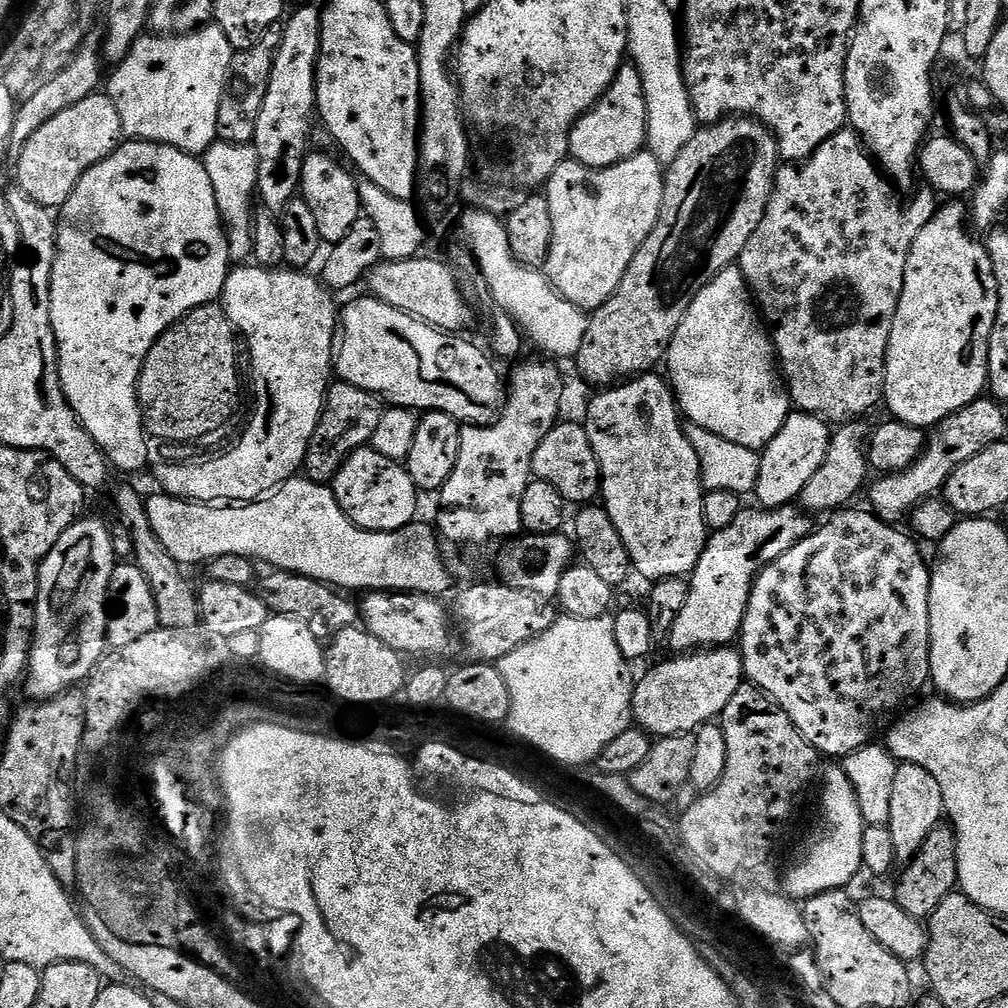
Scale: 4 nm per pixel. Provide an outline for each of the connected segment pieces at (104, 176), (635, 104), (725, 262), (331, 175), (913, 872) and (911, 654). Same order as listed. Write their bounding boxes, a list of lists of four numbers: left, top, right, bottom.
[[50,139,230,472],[568,62,648,168],[574,118,778,390],[298,150,362,246],[894,823,958,921],[738,506,932,758]]

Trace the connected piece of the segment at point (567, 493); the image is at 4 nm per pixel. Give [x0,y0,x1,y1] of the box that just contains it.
[532,422,600,505]

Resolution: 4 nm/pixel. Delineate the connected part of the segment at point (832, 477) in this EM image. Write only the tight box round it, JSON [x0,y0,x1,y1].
[798,422,870,514]

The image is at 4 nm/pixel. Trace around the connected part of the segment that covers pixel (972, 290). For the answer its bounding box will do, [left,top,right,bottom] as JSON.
[883,202,998,430]

